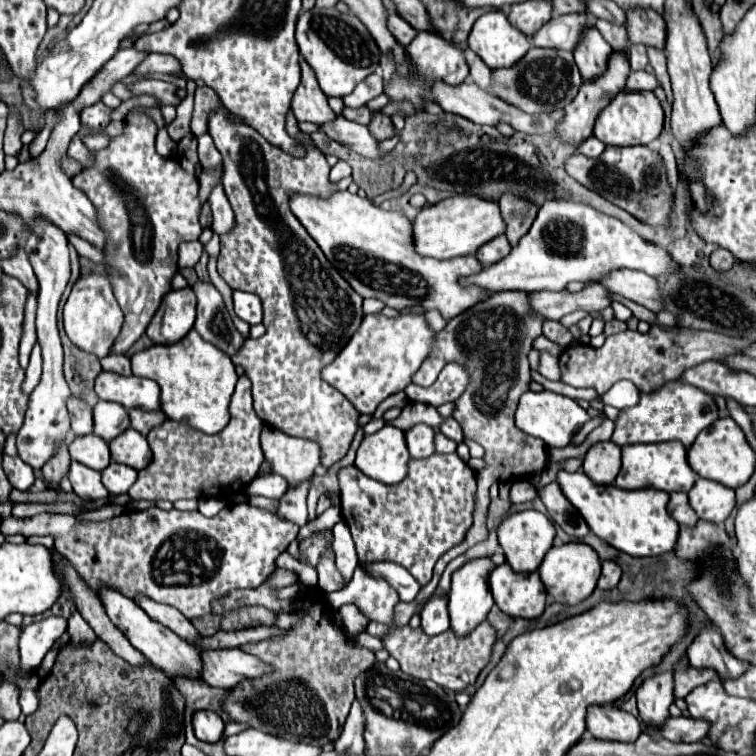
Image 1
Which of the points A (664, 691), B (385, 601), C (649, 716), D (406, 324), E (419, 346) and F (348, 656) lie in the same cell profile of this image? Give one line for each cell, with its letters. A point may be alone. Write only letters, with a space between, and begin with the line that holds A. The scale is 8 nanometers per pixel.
A C
B
D E
F

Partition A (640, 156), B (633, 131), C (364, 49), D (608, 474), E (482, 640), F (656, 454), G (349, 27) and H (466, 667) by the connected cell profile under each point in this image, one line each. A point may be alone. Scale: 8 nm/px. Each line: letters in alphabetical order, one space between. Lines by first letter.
A
B
C G
D
E H
F

